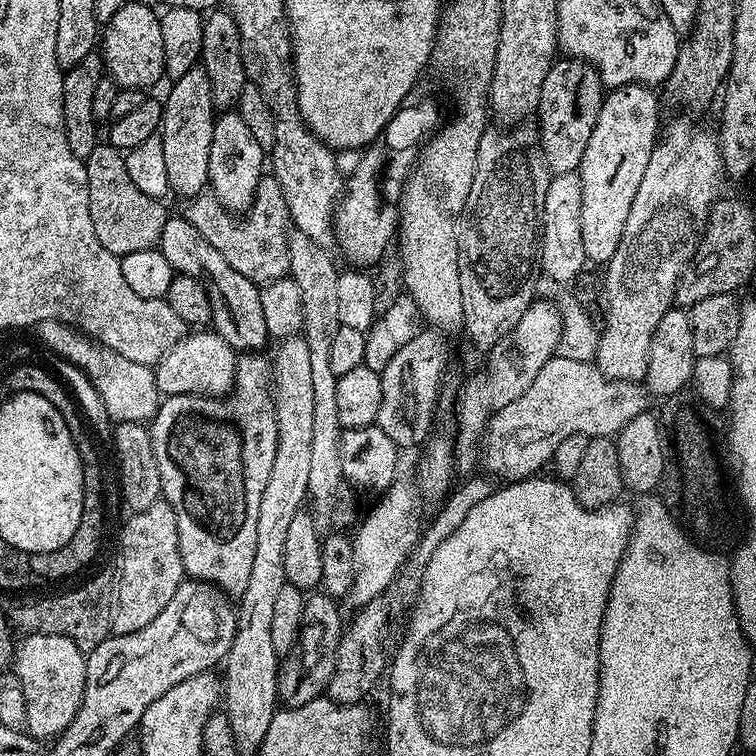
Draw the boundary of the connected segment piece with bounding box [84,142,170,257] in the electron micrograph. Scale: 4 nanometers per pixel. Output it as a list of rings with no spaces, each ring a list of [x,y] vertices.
[[[100,142],[94,154],[84,161],[90,198],[90,222],[94,222],[94,234],[98,234],[98,242],[102,242],[110,254],[118,257],[156,248],[162,238],[162,226],[166,226],[170,215],[169,209],[164,209],[165,205],[161,201],[150,198],[150,194],[142,194],[142,190],[130,182],[124,157],[125,153],[121,149]]]

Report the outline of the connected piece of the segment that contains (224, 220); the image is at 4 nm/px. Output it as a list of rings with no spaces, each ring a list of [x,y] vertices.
[[[268,174],[261,179],[254,202],[242,218],[224,209],[211,194],[191,197],[187,204],[188,209],[182,212],[184,219],[189,220],[194,230],[198,230],[198,234],[202,234],[202,238],[206,238],[206,242],[210,242],[210,246],[214,246],[238,274],[257,286],[268,285],[289,275],[290,217],[286,194],[282,194],[282,186],[278,186],[275,176]]]

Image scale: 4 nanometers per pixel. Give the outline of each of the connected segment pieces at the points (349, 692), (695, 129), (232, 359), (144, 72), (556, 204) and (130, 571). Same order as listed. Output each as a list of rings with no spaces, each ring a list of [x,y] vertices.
[[[392,594],[374,598],[366,607],[359,609],[348,629],[336,641],[336,661],[334,674],[328,683],[327,699],[337,704],[359,704],[367,701],[372,687],[385,675],[390,664],[390,652],[387,652],[388,639],[392,636],[392,611],[396,600]]]
[[[676,120],[667,128],[668,125],[657,139],[650,154],[650,162],[646,162],[646,174],[642,174],[634,206],[630,206],[630,215],[626,218],[626,230],[622,230],[622,242],[618,242],[614,258],[608,260],[603,277],[606,300],[608,298],[608,317],[604,324],[602,320],[594,363],[602,370],[602,374],[606,374],[606,378],[625,380],[631,384],[639,384],[644,379],[650,362],[650,342],[654,338],[654,330],[658,322],[662,322],[662,314],[673,307],[680,277],[697,255],[712,205],[722,196],[720,183],[726,180],[720,141],[713,133],[711,136],[702,125],[692,120]]]
[[[196,330],[187,333],[175,343],[155,365],[156,384],[160,392],[167,397],[227,395],[236,377],[237,359],[235,349],[231,348],[215,331]]]
[[[144,4],[122,6],[102,28],[102,59],[107,75],[121,89],[148,90],[164,76],[162,26],[159,15]]]
[[[561,172],[548,181],[544,211],[540,213],[539,267],[552,280],[575,281],[585,271],[588,255],[582,246],[582,182],[576,172]]]
[[[157,499],[154,506],[131,513],[123,523],[128,530],[124,533],[124,547],[119,551],[119,580],[112,620],[112,632],[118,636],[134,634],[134,630],[142,630],[142,626],[154,622],[186,578],[178,546],[178,522],[167,500]]]

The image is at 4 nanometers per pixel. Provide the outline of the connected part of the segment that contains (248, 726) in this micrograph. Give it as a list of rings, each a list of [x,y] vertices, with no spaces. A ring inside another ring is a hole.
[[[303,335],[281,339],[276,356],[274,355],[274,399],[276,401],[276,421],[278,422],[278,446],[274,454],[274,466],[270,466],[270,479],[266,490],[262,490],[262,506],[258,506],[258,542],[254,546],[254,567],[250,569],[250,582],[246,590],[238,597],[236,613],[236,633],[230,646],[222,675],[222,704],[232,727],[232,737],[236,740],[237,753],[259,753],[266,738],[266,730],[278,710],[278,685],[280,682],[281,657],[274,650],[274,637],[270,634],[270,625],[274,622],[274,606],[278,603],[278,594],[285,584],[282,566],[282,549],[285,547],[286,529],[294,514],[305,507],[304,499],[309,499],[310,453],[314,435],[314,385],[310,371],[310,346]]]

